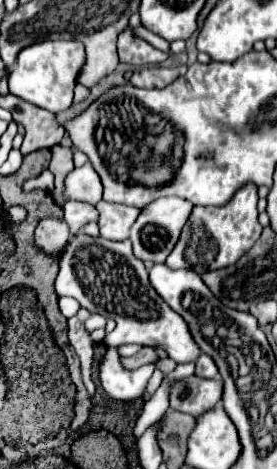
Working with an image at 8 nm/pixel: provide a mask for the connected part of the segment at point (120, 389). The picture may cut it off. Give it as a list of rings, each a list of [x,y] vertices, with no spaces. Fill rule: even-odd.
[[[107,346],[107,354],[101,362],[101,386],[113,400],[133,402],[145,396],[153,370],[153,364],[141,366],[137,370],[123,368],[119,350],[115,346]]]

